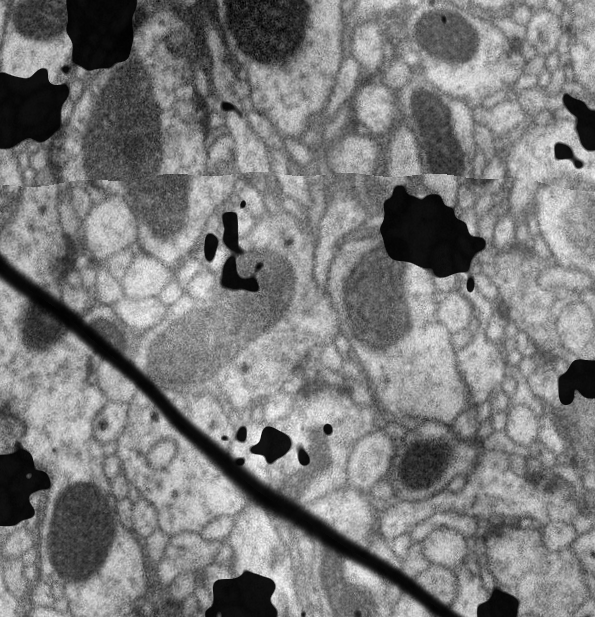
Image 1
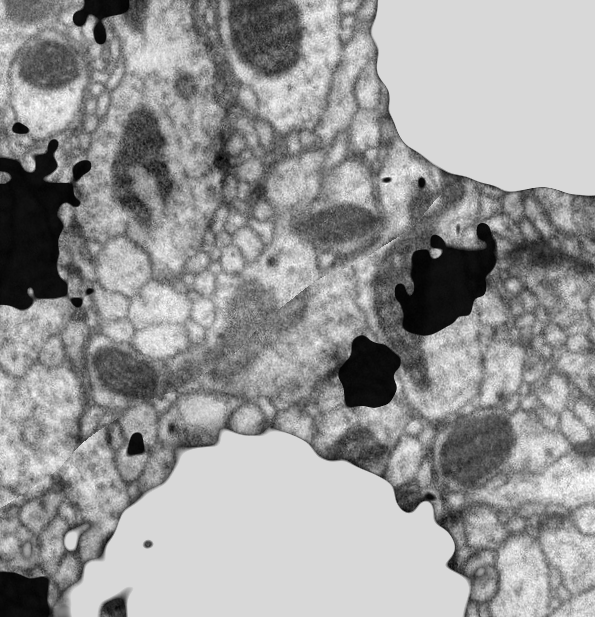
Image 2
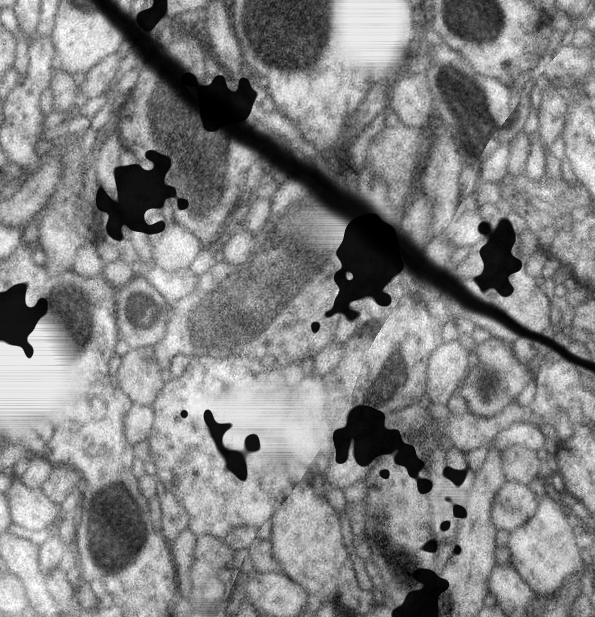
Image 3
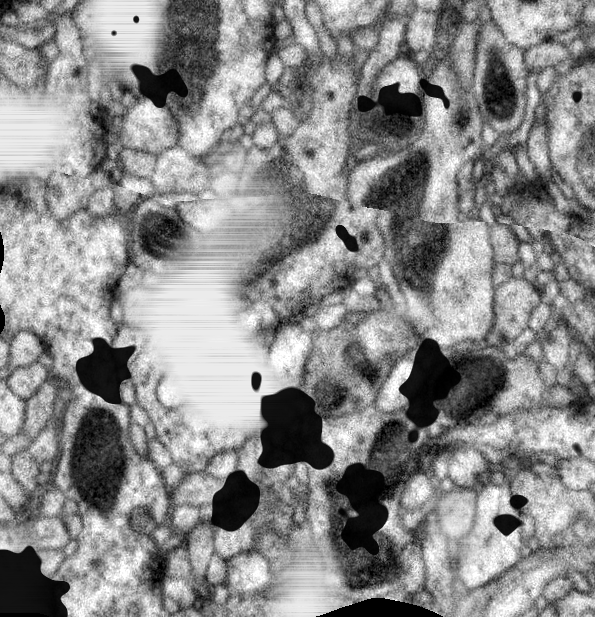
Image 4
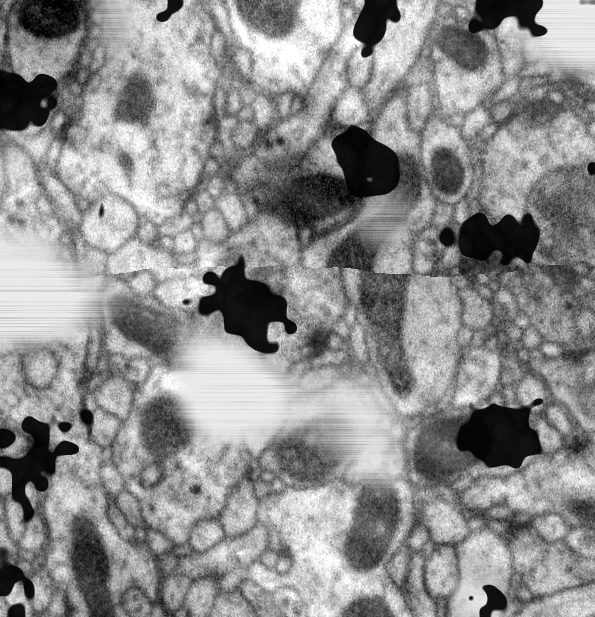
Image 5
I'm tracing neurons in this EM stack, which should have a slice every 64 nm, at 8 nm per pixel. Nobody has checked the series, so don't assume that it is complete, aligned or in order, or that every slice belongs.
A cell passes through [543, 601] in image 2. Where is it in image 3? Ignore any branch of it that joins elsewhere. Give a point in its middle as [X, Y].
[543, 551]

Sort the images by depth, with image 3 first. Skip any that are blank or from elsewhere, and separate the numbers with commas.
3, 1, 4, 2, 5

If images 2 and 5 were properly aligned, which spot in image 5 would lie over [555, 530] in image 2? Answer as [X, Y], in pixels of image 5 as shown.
[520, 534]

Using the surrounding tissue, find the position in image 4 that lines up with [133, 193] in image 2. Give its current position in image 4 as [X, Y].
[178, 58]

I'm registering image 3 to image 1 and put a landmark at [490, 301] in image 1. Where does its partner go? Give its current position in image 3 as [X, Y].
[527, 240]

